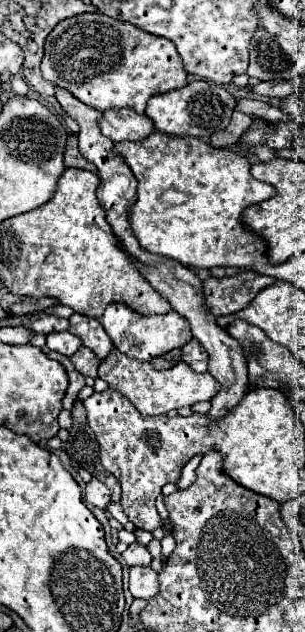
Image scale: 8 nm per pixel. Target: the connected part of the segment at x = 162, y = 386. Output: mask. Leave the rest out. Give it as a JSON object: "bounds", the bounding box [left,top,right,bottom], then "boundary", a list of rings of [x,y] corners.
{"bounds":[98,348,220,416],"boundary":[[[116,348],[100,364],[98,376],[102,380],[106,380],[110,388],[124,394],[136,406],[136,410],[140,410],[142,414],[150,414],[150,416],[168,414],[170,410],[178,410],[182,406],[192,406],[202,400],[212,400],[212,396],[218,394],[218,390],[220,390],[218,380],[214,380],[210,374],[198,374],[198,372],[190,370],[190,366],[186,366],[186,362],[180,362],[170,370],[158,372],[158,370],[154,370],[154,366],[150,362],[132,360],[132,358],[124,356],[122,352],[118,352]]]}

